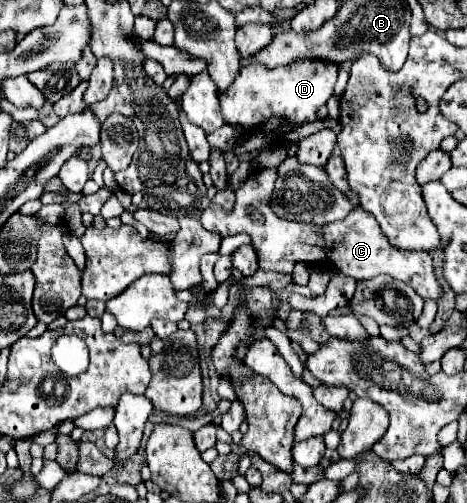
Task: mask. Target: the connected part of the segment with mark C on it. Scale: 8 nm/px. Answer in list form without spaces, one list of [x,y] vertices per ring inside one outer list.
[[[263,168],[263,170],[253,170],[251,176],[239,186],[237,190],[237,202],[233,206],[233,210],[225,210],[217,204],[211,204],[209,208],[203,210],[201,214],[201,224],[205,230],[209,232],[217,232],[221,238],[231,236],[231,234],[239,234],[245,232],[251,236],[251,242],[257,250],[259,256],[259,268],[261,270],[275,270],[275,272],[283,272],[283,274],[291,274],[295,264],[303,262],[311,268],[325,268],[329,272],[337,270],[345,276],[355,278],[357,282],[361,280],[369,280],[375,278],[379,274],[387,274],[391,278],[397,278],[405,284],[409,284],[421,298],[439,298],[441,296],[441,286],[437,282],[437,278],[433,276],[433,262],[429,252],[415,252],[415,250],[401,250],[397,246],[393,246],[385,234],[381,234],[381,228],[377,226],[377,220],[373,220],[367,212],[363,212],[360,206],[350,212],[345,220],[330,223],[324,226],[311,226],[311,224],[303,224],[303,222],[291,222],[291,220],[283,220],[279,218],[273,208],[271,208],[271,198],[273,198],[273,184],[277,182],[277,168]]]

